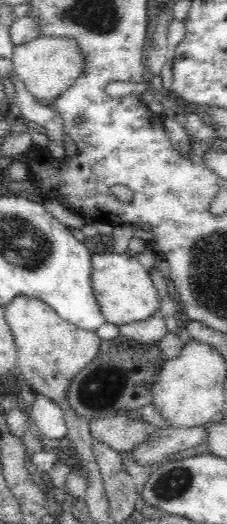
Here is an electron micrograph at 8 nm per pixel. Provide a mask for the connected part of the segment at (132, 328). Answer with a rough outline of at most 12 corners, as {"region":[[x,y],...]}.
{"region":[[161,308],[149,319],[117,326],[118,335],[157,343],[167,331]]}

